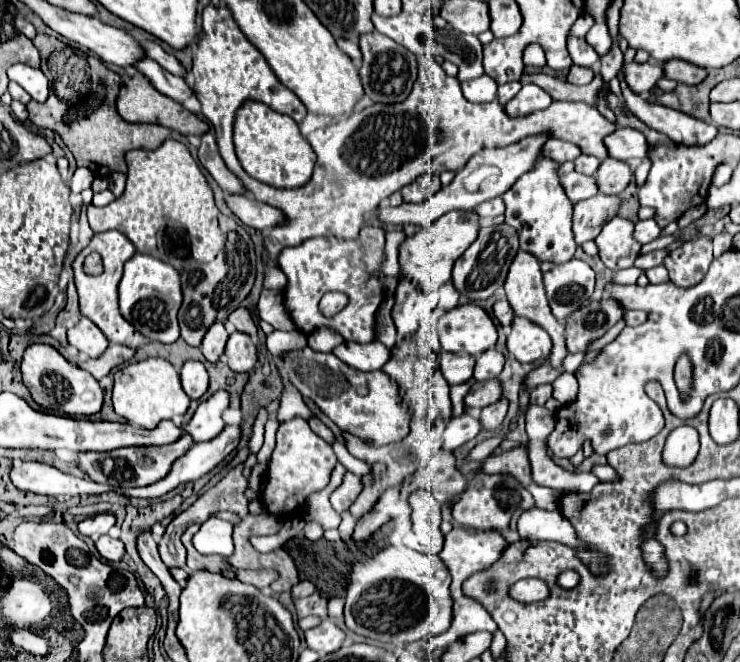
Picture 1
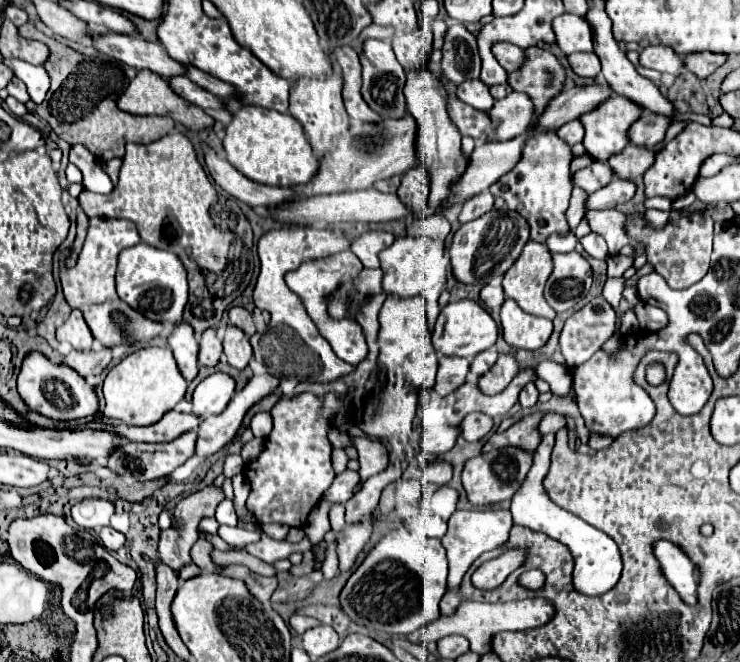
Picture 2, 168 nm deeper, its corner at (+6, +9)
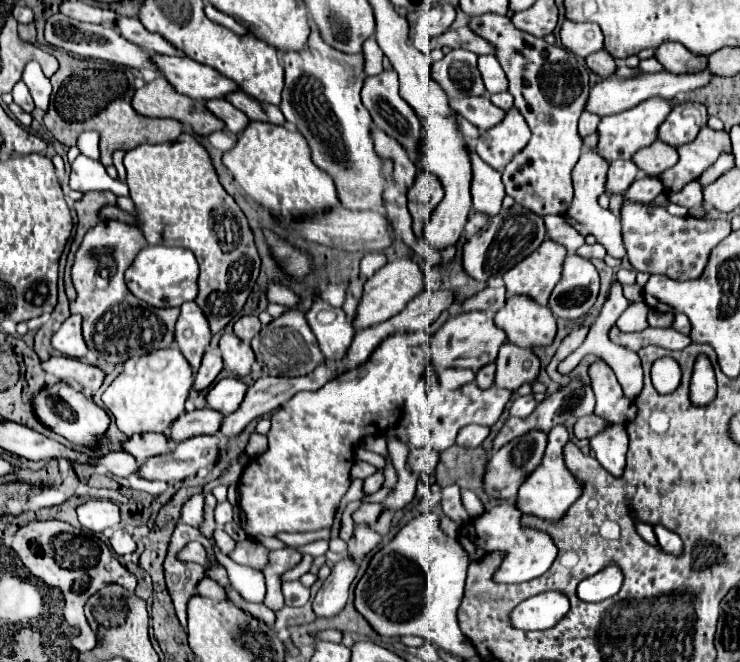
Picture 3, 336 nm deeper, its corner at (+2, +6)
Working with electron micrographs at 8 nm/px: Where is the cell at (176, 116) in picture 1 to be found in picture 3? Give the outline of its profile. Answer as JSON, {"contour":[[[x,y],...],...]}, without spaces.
{"contour":[[[164,76],[148,82],[144,88],[136,90],[132,106],[138,114],[150,118],[174,118],[182,124],[190,124],[200,136],[208,136],[216,130],[224,130],[224,122],[216,118],[204,102],[192,100],[172,88]]]}

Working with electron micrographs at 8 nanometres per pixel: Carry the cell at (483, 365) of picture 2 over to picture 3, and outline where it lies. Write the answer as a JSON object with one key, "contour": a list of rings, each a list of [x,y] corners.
{"contour":[[[496,364],[484,366],[484,368],[478,372],[478,376],[476,376],[476,384],[478,384],[480,388],[490,388],[490,386],[494,384],[494,372],[496,372]]]}

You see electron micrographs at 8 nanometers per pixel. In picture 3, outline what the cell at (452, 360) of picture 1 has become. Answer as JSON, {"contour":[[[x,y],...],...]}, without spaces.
{"contour":[[[448,368],[440,372],[440,384],[446,390],[456,390],[464,384],[470,384],[474,380],[474,372],[472,370],[460,370],[460,368]]]}

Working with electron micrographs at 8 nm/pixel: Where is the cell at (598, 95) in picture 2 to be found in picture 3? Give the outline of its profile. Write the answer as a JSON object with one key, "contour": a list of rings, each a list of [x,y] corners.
{"contour":[[[704,70],[704,72],[696,72],[696,74],[672,74],[672,72],[656,72],[656,74],[646,74],[646,72],[640,72],[638,76],[632,76],[632,78],[618,78],[618,76],[610,76],[610,78],[604,78],[602,82],[598,82],[592,92],[590,92],[590,98],[588,98],[588,104],[586,104],[586,110],[588,112],[596,112],[598,116],[608,116],[608,114],[618,114],[618,112],[624,112],[652,96],[658,96],[658,98],[666,98],[666,100],[672,100],[674,96],[678,94],[688,94],[696,88],[702,88],[704,84],[708,84],[708,80],[712,78],[712,72]]]}

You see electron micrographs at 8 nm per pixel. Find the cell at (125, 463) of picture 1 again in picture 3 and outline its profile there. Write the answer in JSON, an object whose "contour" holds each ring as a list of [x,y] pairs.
{"contour":[[[194,436],[180,442],[172,454],[150,458],[138,474],[146,480],[184,480],[188,476],[194,476],[200,468],[214,464],[216,460],[218,438]]]}

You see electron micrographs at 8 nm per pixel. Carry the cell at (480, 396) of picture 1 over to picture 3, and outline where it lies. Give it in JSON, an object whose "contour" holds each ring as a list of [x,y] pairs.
{"contour":[[[508,342],[500,348],[496,364],[496,386],[512,392],[522,384],[532,384],[540,374],[540,358],[532,350]]]}

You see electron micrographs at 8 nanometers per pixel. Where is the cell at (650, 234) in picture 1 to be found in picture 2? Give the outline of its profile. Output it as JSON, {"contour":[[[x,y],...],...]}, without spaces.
{"contour":[[[648,209],[648,211],[644,213],[644,221],[646,221],[646,225],[652,227],[652,229],[656,229],[656,227],[664,227],[664,225],[668,223],[668,219],[670,219],[670,213],[668,213],[668,211]]]}

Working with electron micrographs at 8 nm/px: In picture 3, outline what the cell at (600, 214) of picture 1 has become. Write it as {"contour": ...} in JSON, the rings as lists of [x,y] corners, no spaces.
{"contour":[[[640,176],[626,192],[628,200],[636,200],[642,204],[652,202],[660,192],[664,192],[664,186],[660,184],[658,176]]]}

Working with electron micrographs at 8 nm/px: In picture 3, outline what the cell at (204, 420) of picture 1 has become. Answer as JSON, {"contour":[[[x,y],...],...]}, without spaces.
{"contour":[[[224,378],[208,390],[206,400],[208,400],[210,408],[224,412],[228,416],[240,408],[246,390],[248,390],[248,386],[240,378]]]}

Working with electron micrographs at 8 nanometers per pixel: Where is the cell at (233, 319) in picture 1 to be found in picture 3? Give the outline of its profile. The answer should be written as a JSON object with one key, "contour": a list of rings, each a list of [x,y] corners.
{"contour":[[[242,316],[234,324],[234,334],[240,340],[244,340],[244,342],[250,342],[258,332],[260,332],[260,320],[258,320],[258,316]]]}

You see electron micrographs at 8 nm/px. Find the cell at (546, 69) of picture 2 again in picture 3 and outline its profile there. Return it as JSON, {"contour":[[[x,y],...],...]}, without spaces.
{"contour":[[[470,16],[468,26],[478,36],[484,36],[492,48],[496,46],[496,60],[508,78],[508,92],[514,96],[516,110],[524,116],[532,130],[528,146],[514,156],[504,168],[502,180],[506,194],[538,216],[564,214],[572,202],[570,172],[580,158],[582,138],[578,134],[578,118],[584,112],[590,92],[590,70],[586,62],[572,56],[562,46],[548,44],[544,38],[520,32],[510,16]]]}

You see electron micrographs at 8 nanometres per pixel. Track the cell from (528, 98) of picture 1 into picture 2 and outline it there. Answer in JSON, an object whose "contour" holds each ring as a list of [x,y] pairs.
{"contour":[[[508,93],[504,99],[498,99],[494,107],[488,111],[494,121],[494,129],[488,139],[506,141],[522,135],[528,125],[534,121],[532,99],[528,93]]]}

